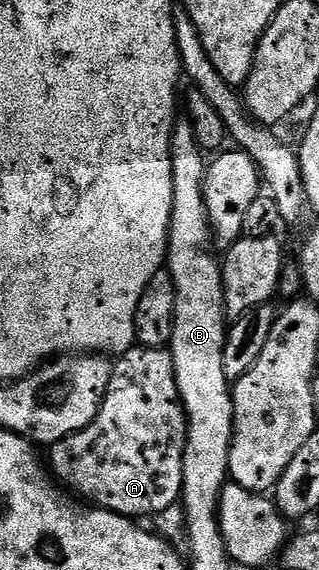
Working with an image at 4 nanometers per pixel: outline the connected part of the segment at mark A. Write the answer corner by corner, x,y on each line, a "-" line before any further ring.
137,344
113,365
112,384
95,420
84,430
63,438
51,447
50,470
73,495
79,496
85,503
123,514
125,518
148,520
181,501
182,460
186,439
188,413
180,398
171,349

